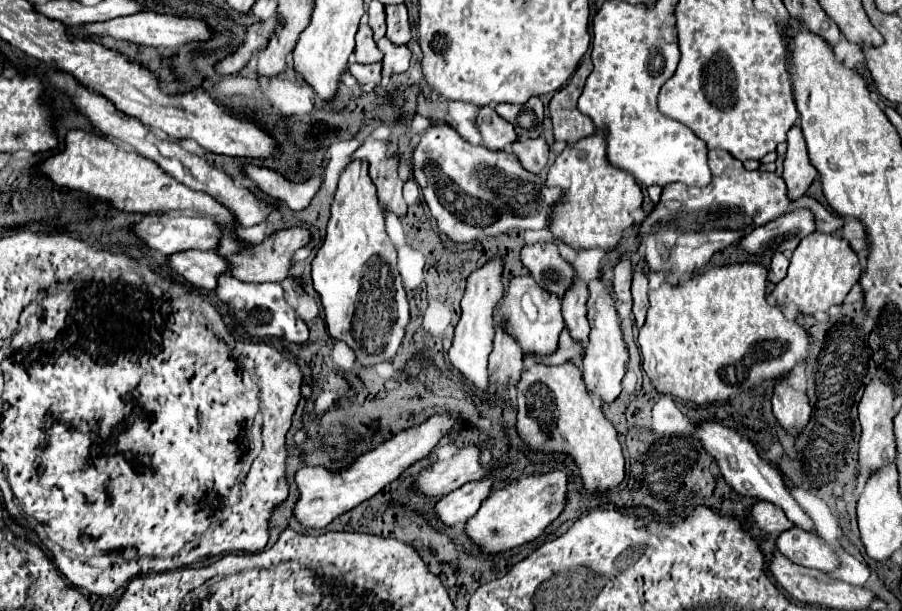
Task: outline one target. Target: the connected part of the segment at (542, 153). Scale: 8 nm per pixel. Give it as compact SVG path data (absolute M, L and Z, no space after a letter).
M543 137L539 139L519 139L513 143L513 153L519 157L523 167L539 175L549 159L549 147Z

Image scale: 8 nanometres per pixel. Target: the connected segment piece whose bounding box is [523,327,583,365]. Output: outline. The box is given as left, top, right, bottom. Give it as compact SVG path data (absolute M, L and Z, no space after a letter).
M565 327L561 337L559 337L559 345L557 345L557 351L553 351L553 355L547 355L547 357L539 357L539 355L523 355L523 361L525 359L533 359L535 363L545 363L545 365L561 365L573 357L577 357L579 353L583 351L583 345L577 343L571 335L569 335L569 329Z

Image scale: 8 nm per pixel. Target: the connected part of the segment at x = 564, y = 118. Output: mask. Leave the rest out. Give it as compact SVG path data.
M581 65L581 67L585 67L585 69L575 71L571 81L563 89L559 89L549 103L553 131L555 131L557 141L575 143L575 141L595 133L593 121L587 115L581 115L577 111L577 99L583 91L585 79L591 75L591 69L593 69L591 65Z

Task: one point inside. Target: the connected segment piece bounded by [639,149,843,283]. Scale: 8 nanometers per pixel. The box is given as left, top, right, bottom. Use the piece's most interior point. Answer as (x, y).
(737, 201)

